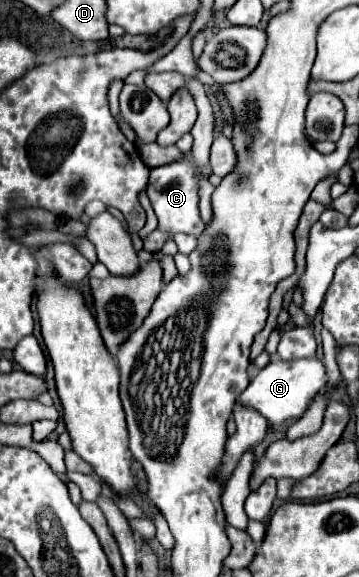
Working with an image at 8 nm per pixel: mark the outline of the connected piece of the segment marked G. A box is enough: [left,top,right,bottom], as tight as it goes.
[237,359,325,425]

